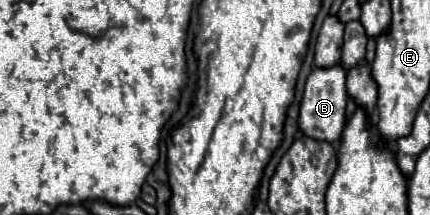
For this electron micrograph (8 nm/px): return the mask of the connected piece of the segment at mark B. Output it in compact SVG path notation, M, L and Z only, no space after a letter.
M340 63L332 65L332 69L314 67L314 71L310 73L306 81L306 91L302 99L302 109L300 109L300 119L298 119L300 131L318 141L336 143L340 139L344 121L346 121L346 101L348 101L346 69Z

